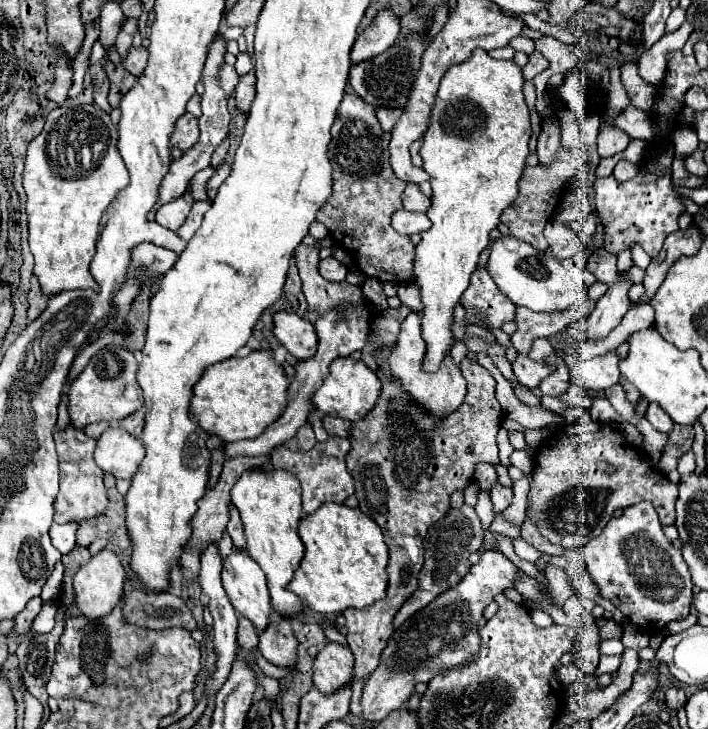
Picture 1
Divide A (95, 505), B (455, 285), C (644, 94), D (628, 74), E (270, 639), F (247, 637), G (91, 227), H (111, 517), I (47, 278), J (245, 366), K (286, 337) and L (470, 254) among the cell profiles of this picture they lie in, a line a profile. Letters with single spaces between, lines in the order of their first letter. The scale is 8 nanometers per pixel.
A
B L
C D
E
F
G I
H
J
K

